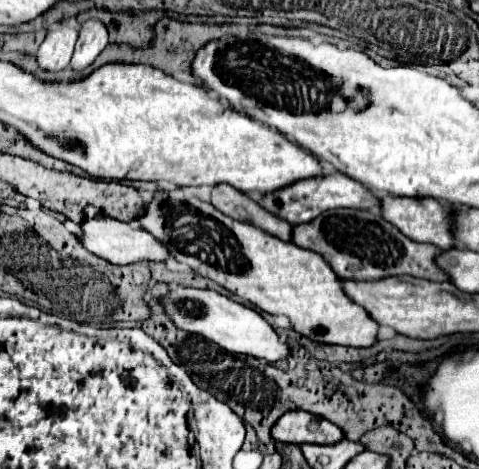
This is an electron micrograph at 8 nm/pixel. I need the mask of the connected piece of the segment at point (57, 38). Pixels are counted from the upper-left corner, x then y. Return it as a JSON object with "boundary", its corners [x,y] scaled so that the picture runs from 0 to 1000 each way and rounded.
{"boundary":[[[129,49],[129,62],[104,66],[75,113],[79,143],[92,151],[129,151],[146,139],[163,66]]]}

